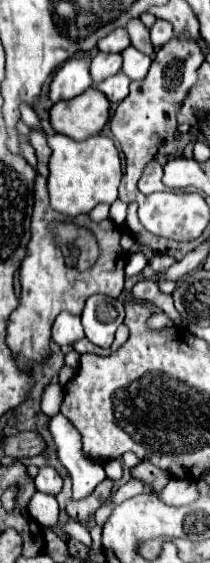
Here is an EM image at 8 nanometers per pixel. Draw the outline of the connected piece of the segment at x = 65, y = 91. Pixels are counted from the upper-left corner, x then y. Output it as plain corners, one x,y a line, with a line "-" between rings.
69,58
53,76
49,98
53,102
71,100
93,86
89,64
83,58

